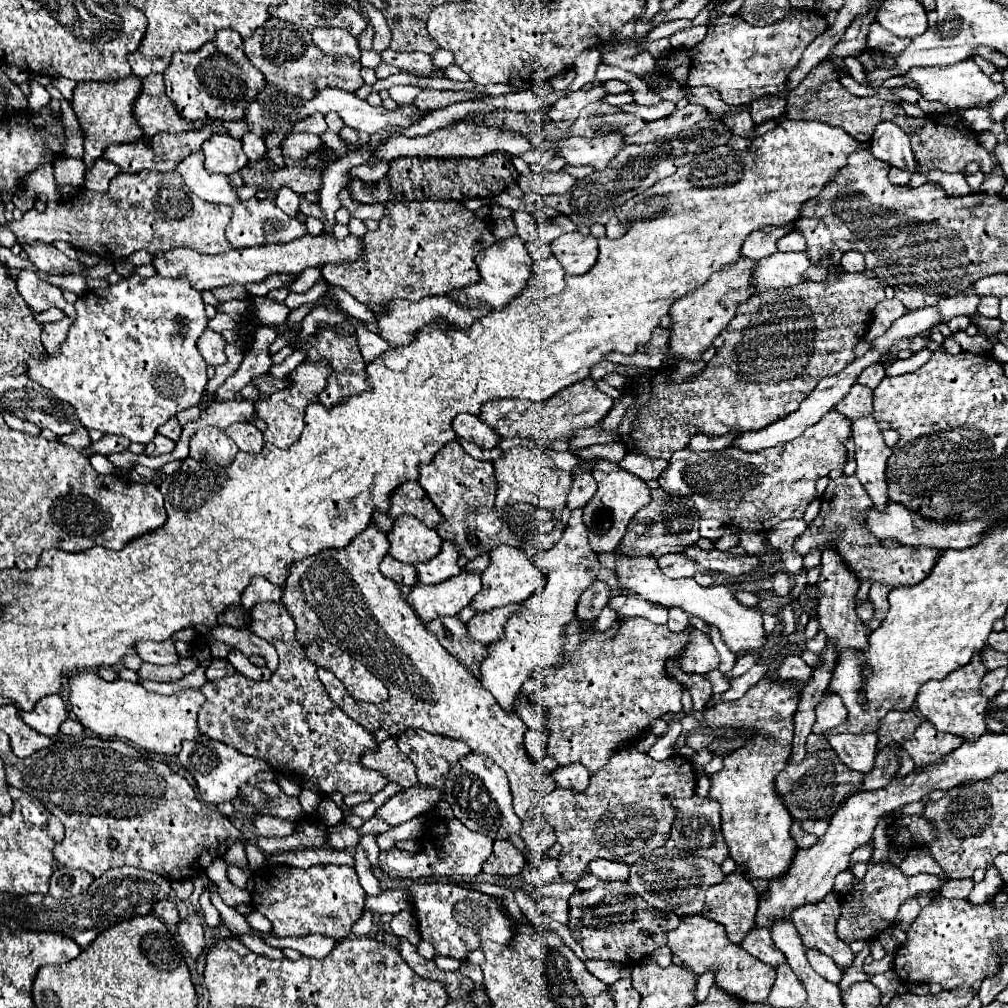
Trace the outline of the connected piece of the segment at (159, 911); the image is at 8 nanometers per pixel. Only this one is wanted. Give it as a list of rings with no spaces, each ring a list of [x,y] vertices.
[[[159,901],[153,907],[153,915],[157,915],[165,925],[177,925],[179,923],[179,911],[171,901]]]

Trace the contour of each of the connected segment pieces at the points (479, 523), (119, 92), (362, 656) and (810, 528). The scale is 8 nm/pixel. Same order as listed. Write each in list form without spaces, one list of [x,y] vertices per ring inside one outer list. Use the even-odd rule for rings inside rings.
[[[451,441],[435,453],[435,459],[431,463],[419,465],[417,481],[443,515],[443,523],[435,531],[443,541],[451,541],[459,549],[459,555],[465,555],[471,561],[477,555],[487,553],[503,543],[513,547],[523,545],[523,541],[495,513],[493,501],[497,483],[491,461],[473,459],[457,441]]]
[[[129,75],[121,81],[85,81],[77,83],[75,95],[73,95],[73,111],[79,117],[79,123],[85,131],[85,165],[87,169],[103,155],[103,151],[109,145],[119,143],[133,143],[143,135],[143,129],[137,127],[133,117],[133,103],[139,97],[141,91],[141,77]]]
[[[371,521],[345,549],[325,549],[299,563],[293,563],[283,587],[283,603],[297,623],[297,641],[309,645],[315,639],[327,639],[351,657],[361,661],[389,689],[385,703],[373,705],[351,699],[341,691],[339,679],[317,669],[327,695],[343,707],[343,713],[369,731],[385,729],[397,737],[409,727],[421,727],[429,733],[465,741],[471,751],[489,755],[509,777],[513,807],[523,827],[519,835],[525,841],[527,855],[536,867],[549,847],[555,845],[555,831],[545,823],[539,801],[557,785],[545,767],[535,763],[525,747],[525,723],[515,711],[503,711],[493,695],[477,683],[477,679],[439,645],[435,635],[421,623],[411,605],[403,599],[401,587],[379,571],[381,559],[387,555],[389,543]]]
[[[839,477],[835,481],[829,481],[823,497],[821,497],[821,511],[813,523],[807,525],[801,535],[795,539],[795,549],[801,555],[807,555],[813,547],[827,547],[835,545],[837,553],[843,557],[843,561],[849,565],[853,573],[861,581],[871,579],[885,583],[887,587],[901,587],[901,585],[917,585],[921,583],[931,569],[935,567],[937,559],[941,557],[941,551],[935,551],[933,547],[897,547],[897,549],[885,549],[879,539],[875,539],[869,529],[865,529],[865,517],[867,511],[873,507],[867,491],[855,477]],[[867,531],[867,539],[865,539]]]

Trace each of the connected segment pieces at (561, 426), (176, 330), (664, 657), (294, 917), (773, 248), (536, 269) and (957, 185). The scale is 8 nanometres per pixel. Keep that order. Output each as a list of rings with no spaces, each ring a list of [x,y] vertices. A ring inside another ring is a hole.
[[[583,379],[571,387],[565,387],[563,391],[555,393],[551,399],[535,403],[525,399],[495,399],[487,401],[481,407],[479,419],[495,429],[501,437],[519,437],[525,439],[539,449],[553,449],[553,451],[567,451],[569,439],[573,431],[581,427],[593,427],[599,419],[603,419],[613,407],[613,399],[601,393],[595,387],[595,381]]]
[[[131,275],[129,279],[123,279],[115,285],[109,285],[105,289],[93,289],[89,293],[85,293],[83,297],[79,297],[75,301],[75,311],[77,311],[77,319],[71,323],[69,331],[67,331],[67,339],[61,343],[61,351],[59,355],[41,355],[41,357],[31,357],[27,361],[27,377],[35,383],[39,383],[41,387],[49,389],[59,401],[63,403],[69,403],[77,415],[77,419],[81,421],[83,427],[87,429],[99,429],[103,433],[115,433],[115,435],[123,435],[127,437],[129,441],[135,441],[135,443],[141,443],[141,445],[147,445],[155,433],[157,433],[157,427],[163,425],[165,421],[169,421],[171,417],[175,417],[179,411],[185,411],[193,405],[199,403],[201,399],[201,393],[203,389],[207,387],[207,375],[205,375],[205,361],[201,359],[199,351],[197,351],[197,339],[201,337],[201,333],[205,331],[207,327],[207,315],[205,315],[205,303],[203,303],[203,297],[201,297],[201,291],[197,291],[195,287],[191,287],[191,283],[187,283],[187,279],[179,277],[179,279],[167,279],[167,277],[161,277],[161,275],[155,275],[155,277],[149,277],[149,279],[143,279],[139,275]]]
[[[641,617],[617,619],[603,633],[593,633],[593,625],[595,623],[587,623],[585,627],[585,623],[577,619],[571,625],[567,625],[567,645],[563,653],[563,659],[569,657],[567,667],[563,669],[547,667],[531,673],[531,679],[545,683],[545,689],[537,695],[535,705],[547,715],[547,733],[549,733],[547,755],[553,757],[559,765],[583,763],[591,773],[605,767],[611,755],[623,749],[627,741],[639,739],[641,731],[645,731],[651,721],[655,721],[665,713],[679,713],[683,709],[681,707],[683,687],[673,677],[667,677],[665,671],[665,663],[671,657],[683,653],[679,661],[685,673],[705,675],[719,667],[719,653],[715,651],[709,635],[699,629],[693,629],[691,635],[689,629],[681,633],[671,633],[667,625],[655,625]],[[583,637],[587,637],[585,643],[581,643]]]
[[[265,865],[253,873],[255,891],[251,905],[259,905],[261,913],[273,923],[277,937],[305,937],[321,933],[325,937],[349,937],[353,923],[363,915],[367,893],[359,887],[359,877],[353,867],[315,865],[297,869],[291,865]]]
[[[789,223],[787,227],[773,227],[769,231],[753,231],[745,243],[743,243],[743,249],[741,249],[741,257],[749,257],[749,259],[763,259],[767,255],[773,255],[777,253],[777,241],[791,233],[793,223]]]
[[[529,243],[529,253],[533,257],[533,271],[519,297],[535,301],[535,299],[547,299],[563,291],[565,271],[561,263],[555,259],[551,247]]]
[[[929,171],[927,177],[935,183],[941,183],[941,187],[949,196],[963,197],[972,193],[963,173],[947,173],[945,175],[941,171]]]

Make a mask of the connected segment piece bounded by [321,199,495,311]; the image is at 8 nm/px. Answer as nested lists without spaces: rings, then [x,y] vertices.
[[[389,201],[385,215],[379,223],[377,231],[369,231],[363,237],[365,243],[365,257],[355,263],[343,263],[343,265],[327,265],[321,269],[325,281],[333,287],[339,287],[353,295],[363,305],[375,307],[375,311],[387,311],[385,305],[391,299],[407,299],[407,301],[419,301],[427,295],[447,295],[455,289],[463,289],[467,285],[479,283],[481,275],[475,263],[475,257],[485,247],[491,247],[495,243],[495,237],[491,235],[487,223],[479,219],[473,211],[467,211],[457,201],[411,201],[411,203],[399,203]]]

